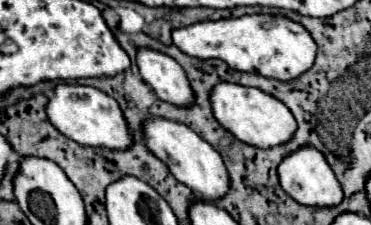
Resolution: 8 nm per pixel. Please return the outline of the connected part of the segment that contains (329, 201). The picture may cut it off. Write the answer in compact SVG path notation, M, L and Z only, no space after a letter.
M302 147L296 153L288 155L280 167L278 167L278 175L280 175L280 185L282 189L300 205L306 207L336 207L342 203L344 193L342 193L342 185L336 179L334 171L330 169L330 165L326 163L324 155L320 155L320 151L316 151L314 147Z

